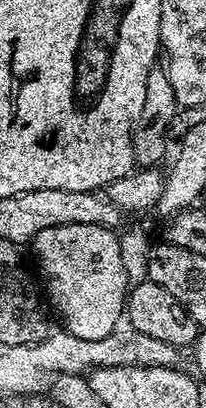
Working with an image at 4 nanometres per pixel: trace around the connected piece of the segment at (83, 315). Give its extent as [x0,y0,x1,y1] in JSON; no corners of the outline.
[33,224,129,340]

